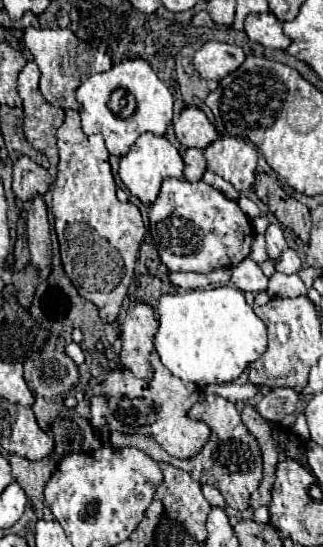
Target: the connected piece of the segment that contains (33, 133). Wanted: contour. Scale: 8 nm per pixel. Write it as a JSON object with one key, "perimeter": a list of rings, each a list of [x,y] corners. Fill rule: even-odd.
{"perimeter":[[[28,62],[18,74],[18,94],[24,102],[24,134],[28,142],[44,152],[50,160],[50,176],[58,174],[58,148],[56,148],[56,130],[64,122],[64,110],[54,108],[44,100],[38,90],[40,70],[36,62]]]}

